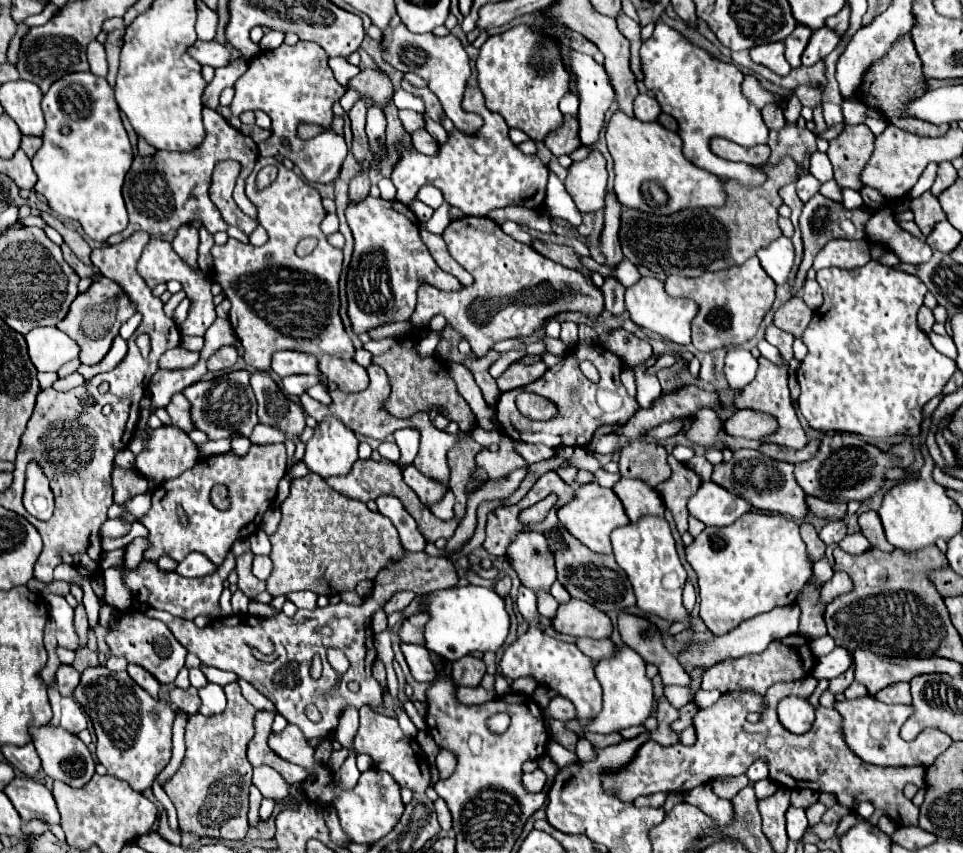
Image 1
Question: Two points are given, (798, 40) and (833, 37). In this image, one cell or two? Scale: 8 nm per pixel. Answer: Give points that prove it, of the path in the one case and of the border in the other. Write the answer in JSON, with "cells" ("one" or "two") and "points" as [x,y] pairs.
{"cells":"two","points":[[803,65],[801,57],[804,53],[804,50],[806,49],[806,46],[808,46],[809,44],[813,31]]}

